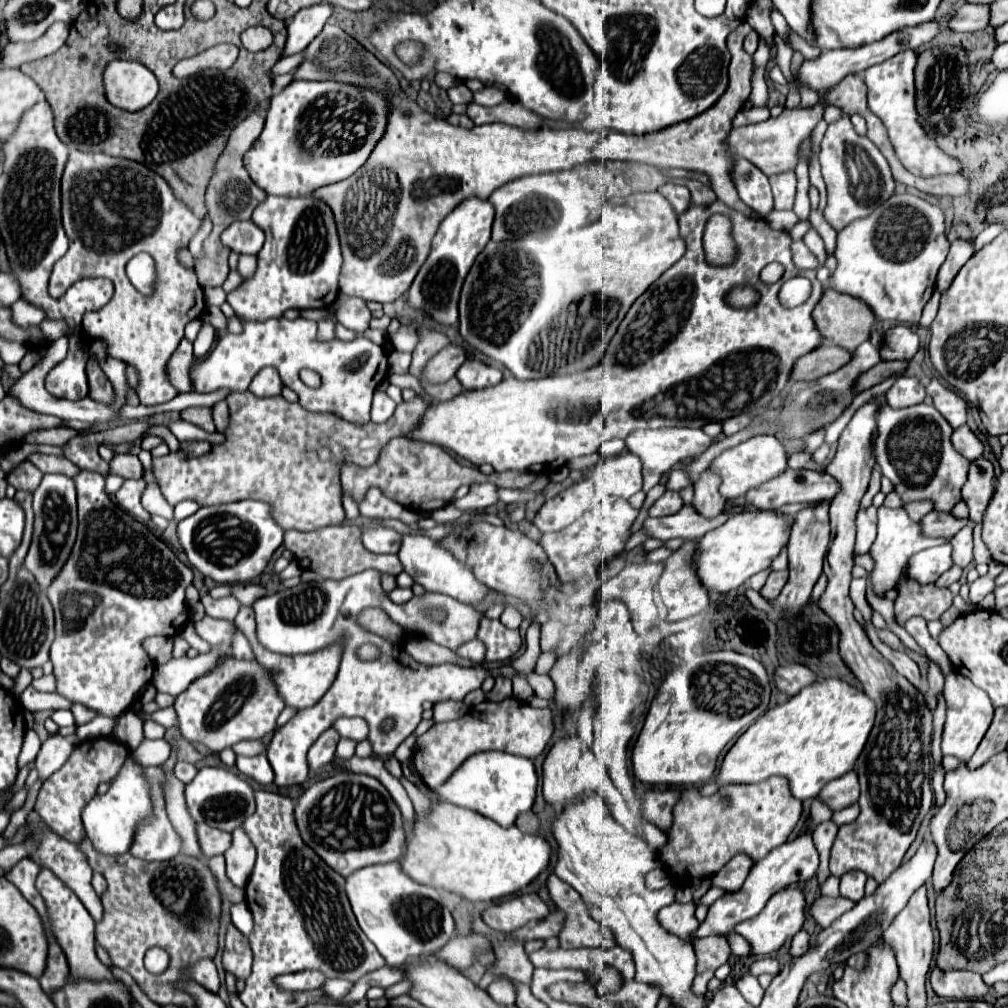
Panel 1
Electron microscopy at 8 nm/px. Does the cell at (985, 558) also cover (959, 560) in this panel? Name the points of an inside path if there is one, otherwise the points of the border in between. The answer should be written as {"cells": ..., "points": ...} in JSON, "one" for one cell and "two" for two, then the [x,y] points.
{"cells":"two","points":[[973,525],[973,541],[975,544],[973,549],[973,564]]}

